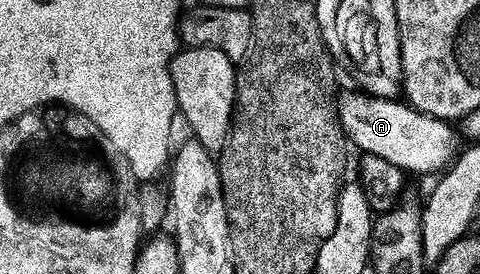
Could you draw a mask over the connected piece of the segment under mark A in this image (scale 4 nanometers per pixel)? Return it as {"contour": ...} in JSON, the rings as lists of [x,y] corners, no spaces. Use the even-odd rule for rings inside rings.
{"contour":[[[351,90],[348,94],[343,94],[340,98],[337,98],[337,117],[339,120],[340,127],[345,135],[346,141],[349,143],[352,142],[353,145],[359,149],[359,152],[363,154],[372,154],[373,156],[379,156],[384,160],[389,160],[391,165],[396,165],[397,168],[406,172],[408,175],[411,174],[431,174],[434,170],[436,172],[442,171],[444,168],[451,166],[451,164],[455,161],[457,155],[461,150],[461,143],[459,144],[460,135],[457,133],[455,135],[455,130],[450,121],[444,120],[442,118],[435,118],[431,114],[425,114],[420,111],[413,109],[413,107],[408,106],[406,101],[403,100],[394,100],[392,98],[372,98],[370,94],[366,92],[358,92]]]}

